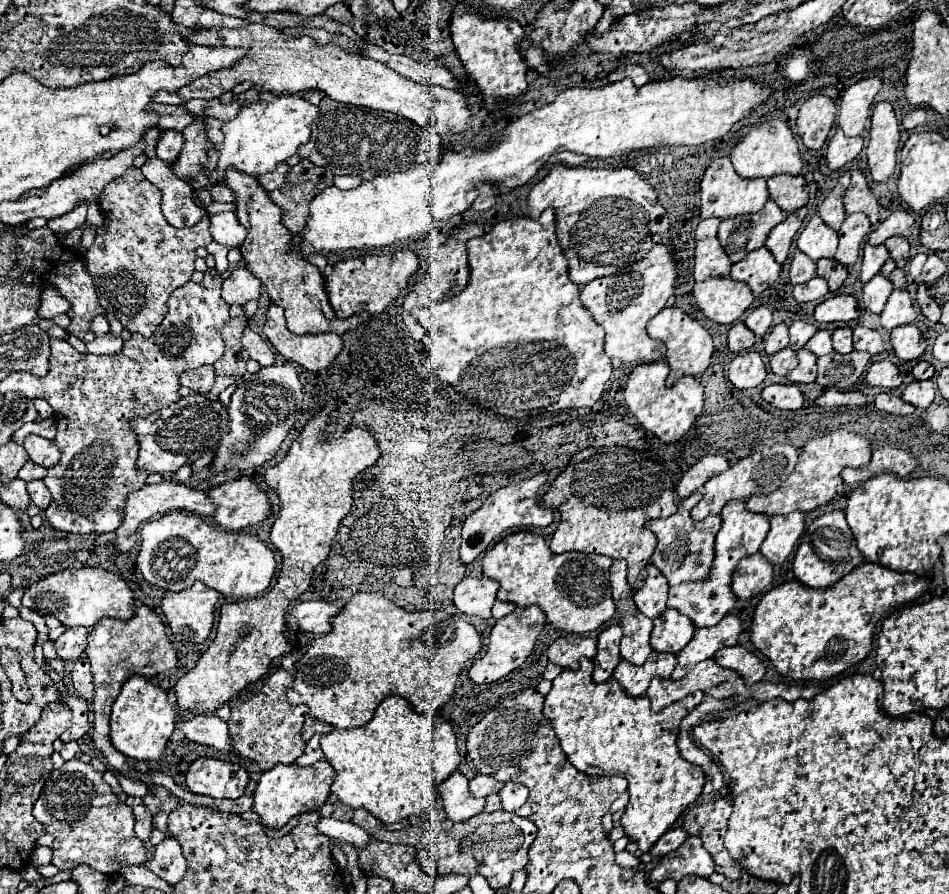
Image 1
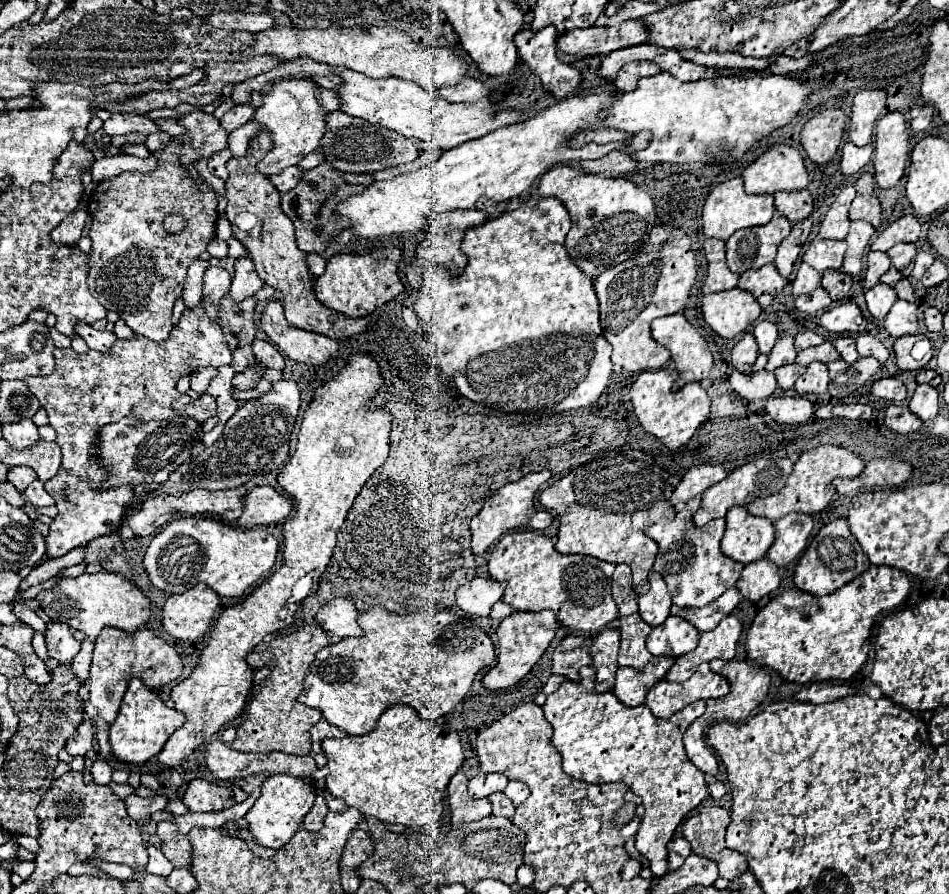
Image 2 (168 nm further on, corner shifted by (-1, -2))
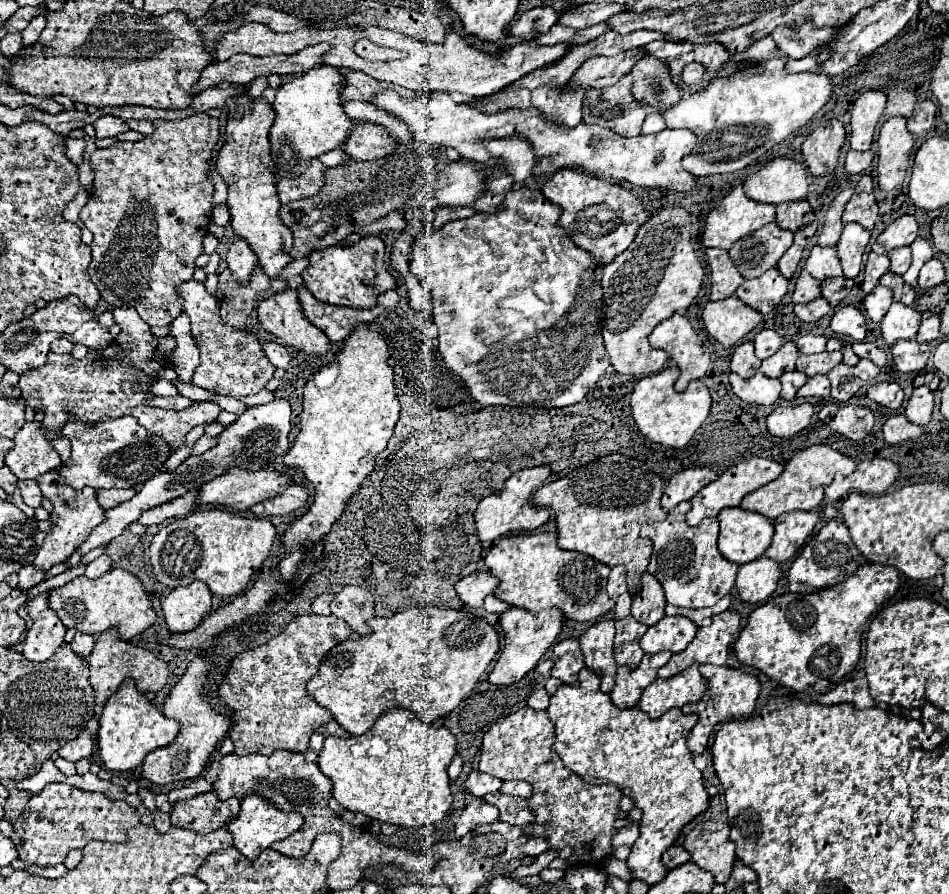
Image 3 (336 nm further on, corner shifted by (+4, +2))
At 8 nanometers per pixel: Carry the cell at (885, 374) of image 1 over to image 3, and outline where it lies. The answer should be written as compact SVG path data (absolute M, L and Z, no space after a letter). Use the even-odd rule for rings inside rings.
M882 381L882 383L874 383L872 387L868 387L866 395L874 401L874 403L880 403L880 405L886 405L890 409L898 409L904 401L904 393L900 389L898 383L888 383L888 381Z

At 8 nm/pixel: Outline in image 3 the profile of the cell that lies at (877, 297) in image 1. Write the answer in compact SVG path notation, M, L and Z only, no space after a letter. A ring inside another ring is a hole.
M876 285L874 291L870 295L864 297L864 307L866 307L866 313L872 321L882 321L882 317L886 315L890 303L892 303L892 291L884 285Z

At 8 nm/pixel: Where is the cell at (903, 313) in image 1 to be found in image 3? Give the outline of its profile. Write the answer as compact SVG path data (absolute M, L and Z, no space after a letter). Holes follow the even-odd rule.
M892 303L884 319L880 321L882 337L888 345L898 339L914 339L920 325L920 313L912 305Z

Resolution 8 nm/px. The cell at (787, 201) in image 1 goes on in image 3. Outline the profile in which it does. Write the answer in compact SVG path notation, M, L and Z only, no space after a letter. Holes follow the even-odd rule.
M806 199L792 201L792 203L780 203L776 207L776 223L782 229L796 231L810 221L814 221L814 213L812 213L812 207Z

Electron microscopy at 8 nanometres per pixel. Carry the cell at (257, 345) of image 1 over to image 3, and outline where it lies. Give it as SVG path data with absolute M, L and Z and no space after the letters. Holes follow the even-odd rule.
M264 341L264 343L262 343L262 351L264 351L266 357L272 361L274 367L280 367L280 369L286 369L286 367L288 367L290 355L288 355L288 351L286 351L284 345L274 343L274 341Z

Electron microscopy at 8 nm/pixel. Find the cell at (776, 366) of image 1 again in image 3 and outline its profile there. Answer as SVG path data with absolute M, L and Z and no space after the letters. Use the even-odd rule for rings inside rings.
M786 371L786 373L780 377L780 381L782 381L782 393L780 393L780 395L782 395L784 399L794 399L798 387L804 385L804 379L806 379L806 375L800 373L800 371Z

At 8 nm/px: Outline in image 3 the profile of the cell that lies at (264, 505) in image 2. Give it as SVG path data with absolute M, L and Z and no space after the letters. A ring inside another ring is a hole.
M288 485L284 493L276 497L268 497L250 509L252 517L272 517L272 515L286 515L300 509L308 499L308 491L300 485Z

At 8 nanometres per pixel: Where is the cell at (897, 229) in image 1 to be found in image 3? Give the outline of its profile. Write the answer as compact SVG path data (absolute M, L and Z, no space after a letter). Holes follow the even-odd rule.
M902 215L896 221L892 221L872 243L874 253L886 253L894 247L910 245L918 237L918 223L914 215Z

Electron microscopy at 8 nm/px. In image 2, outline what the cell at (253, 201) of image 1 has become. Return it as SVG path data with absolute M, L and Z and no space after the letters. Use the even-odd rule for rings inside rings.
M259 131L249 143L245 157L241 159L231 157L227 161L229 179L225 187L227 187L229 205L225 217L233 227L233 235L247 249L247 255L255 263L259 277L275 289L277 299L285 305L285 317L289 319L291 325L333 339L361 333L367 327L367 319L347 319L345 315L335 313L325 305L321 305L313 295L313 277L307 271L307 261L305 261L307 255L299 251L295 245L295 229L289 217L281 209L281 201L279 201L281 195L275 189L275 185L269 181L269 177L259 173L257 167L253 165L253 160L263 159L271 149L273 149L273 137L269 135L269 131ZM245 223L257 223L257 225L253 229L245 229Z

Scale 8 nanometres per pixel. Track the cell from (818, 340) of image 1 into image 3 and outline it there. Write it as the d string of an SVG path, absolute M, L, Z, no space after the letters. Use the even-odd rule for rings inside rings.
M822 351L822 353L812 353L812 355L798 355L796 361L796 369L804 371L806 375L816 375L816 373L828 373L834 365L838 365L842 361L840 351Z

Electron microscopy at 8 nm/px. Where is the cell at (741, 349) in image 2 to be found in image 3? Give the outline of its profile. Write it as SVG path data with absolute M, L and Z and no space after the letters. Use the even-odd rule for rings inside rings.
M746 341L746 343L738 345L738 347L734 347L734 355L732 355L732 361L730 361L730 369L734 373L738 373L740 377L748 379L750 375L756 373L754 369L758 369L760 363L762 361L756 359L756 355L754 355L754 345L750 341Z

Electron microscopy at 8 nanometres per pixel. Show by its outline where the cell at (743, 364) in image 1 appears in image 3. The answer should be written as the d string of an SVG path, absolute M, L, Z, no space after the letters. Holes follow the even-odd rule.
M756 371L750 379L742 379L736 373L730 373L728 377L730 377L732 391L746 403L772 405L780 397L780 381L770 379L760 371Z

